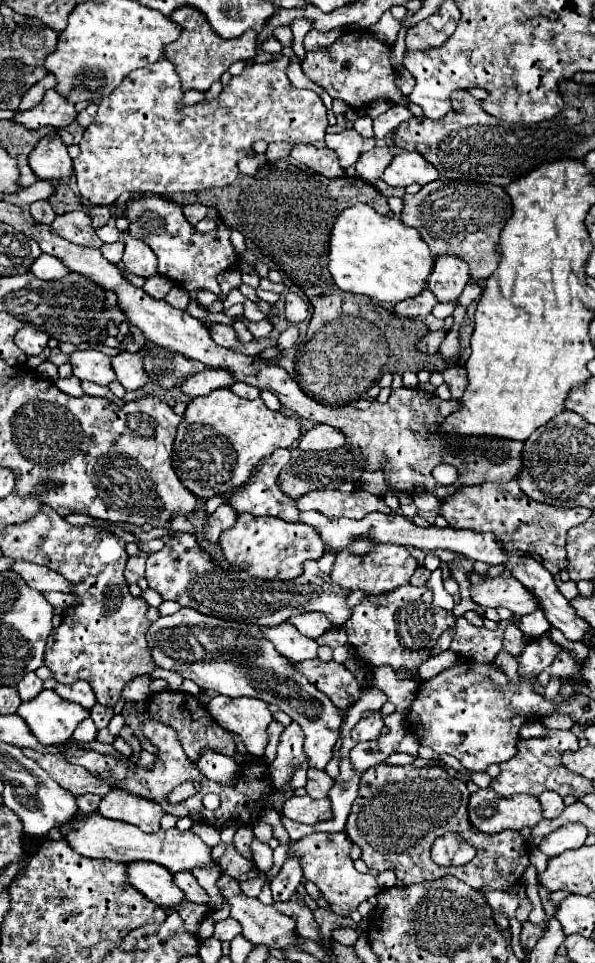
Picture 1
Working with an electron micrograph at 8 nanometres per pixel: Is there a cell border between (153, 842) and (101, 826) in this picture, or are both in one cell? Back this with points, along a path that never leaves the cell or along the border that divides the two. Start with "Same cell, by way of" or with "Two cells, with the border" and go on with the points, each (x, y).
Same cell, by way of (127, 842)

